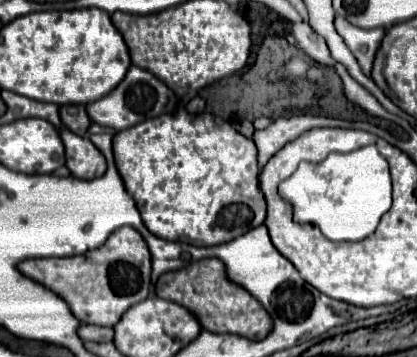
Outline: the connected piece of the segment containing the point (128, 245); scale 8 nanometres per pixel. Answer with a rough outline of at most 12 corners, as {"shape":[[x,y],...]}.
{"shape":[[132,227],[102,247],[26,259],[18,271],[78,321],[114,327],[150,295],[150,251]]}

